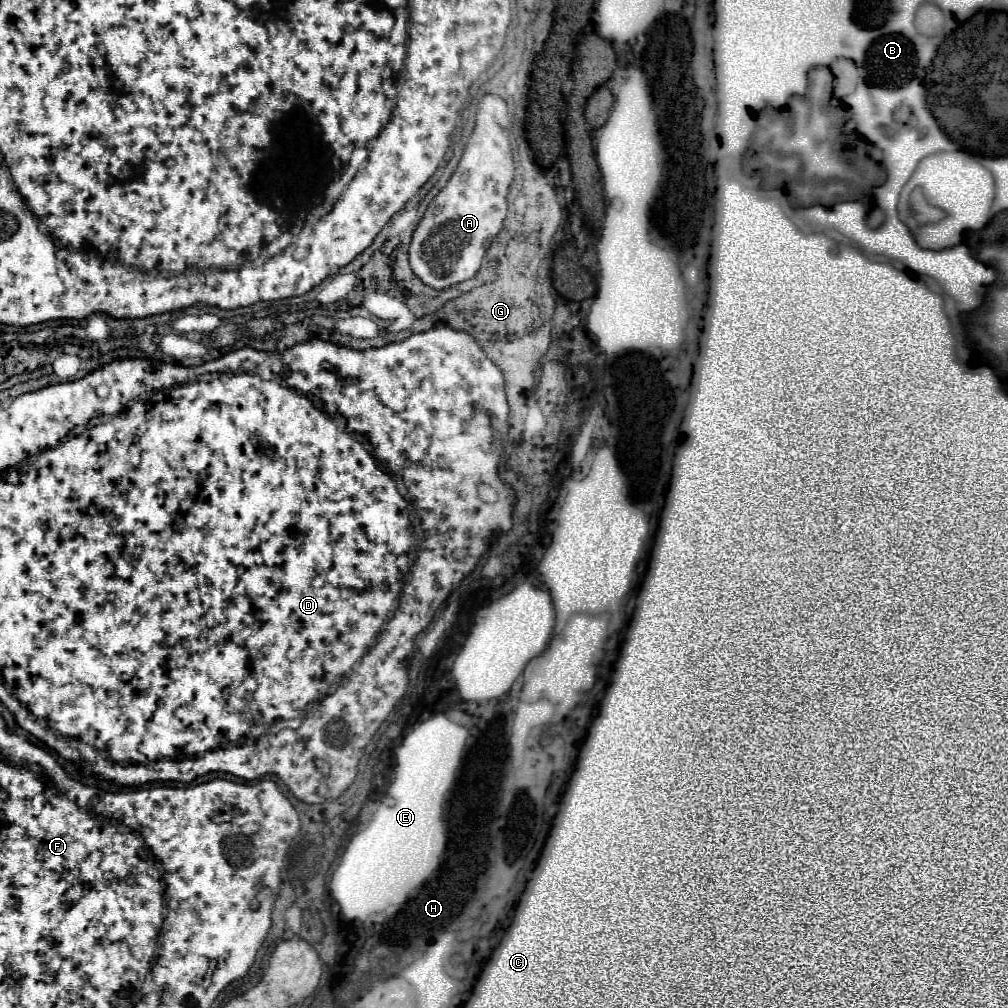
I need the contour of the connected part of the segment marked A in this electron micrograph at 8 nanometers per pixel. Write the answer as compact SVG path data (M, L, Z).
M485 94L477 104L475 128L457 170L447 186L431 200L413 232L409 246L411 270L435 290L445 290L473 278L481 268L483 254L503 226L507 214L507 190L515 174L509 126L511 112L507 102L495 94Z

